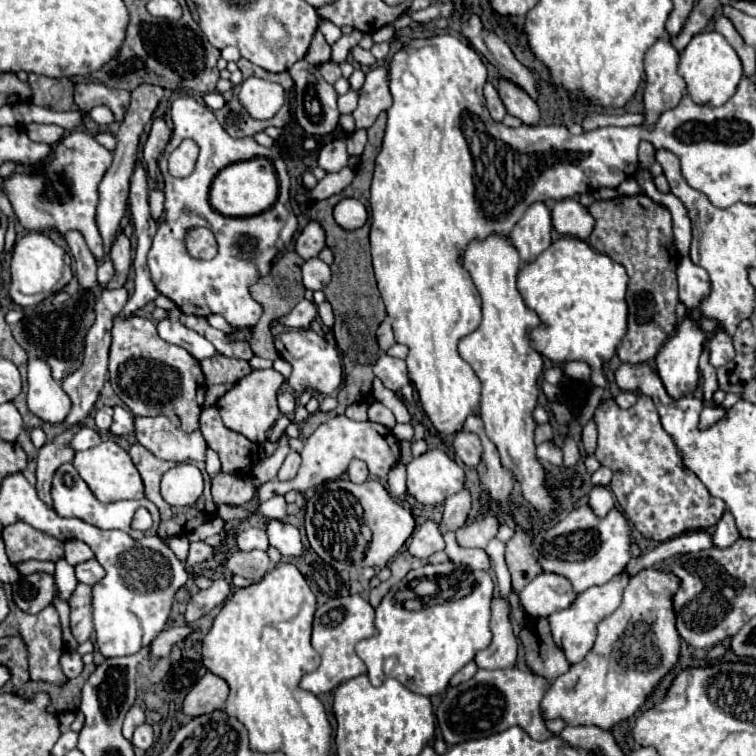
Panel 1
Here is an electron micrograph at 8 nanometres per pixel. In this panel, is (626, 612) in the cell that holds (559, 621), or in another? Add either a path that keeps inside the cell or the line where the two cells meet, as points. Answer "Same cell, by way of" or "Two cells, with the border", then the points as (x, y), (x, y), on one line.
Two cells, with the border (571, 665), (581, 662), (592, 649), (596, 641), (598, 624), (620, 606), (624, 588), (628, 585), (631, 577)

